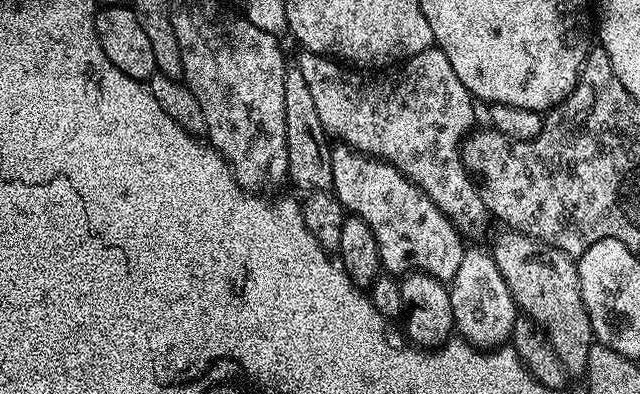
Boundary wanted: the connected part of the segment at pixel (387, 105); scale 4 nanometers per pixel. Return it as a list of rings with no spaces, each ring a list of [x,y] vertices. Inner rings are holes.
[[[435,46],[411,56],[409,60],[401,61],[389,70],[371,74],[366,70],[355,70],[325,54],[305,50],[299,53],[296,66],[300,74],[304,74],[304,83],[312,93],[316,114],[320,114],[320,122],[327,137],[356,149],[360,154],[374,156],[377,160],[387,160],[392,166],[396,166],[396,170],[403,172],[416,186],[420,186],[420,190],[424,190],[424,194],[428,194],[428,198],[432,198],[432,202],[436,202],[436,206],[440,206],[442,213],[456,225],[467,241],[481,241],[478,239],[490,228],[492,212],[483,189],[476,183],[464,159],[462,149],[464,141],[475,127],[476,104],[464,82],[456,78],[456,70],[452,70],[448,54]]]

